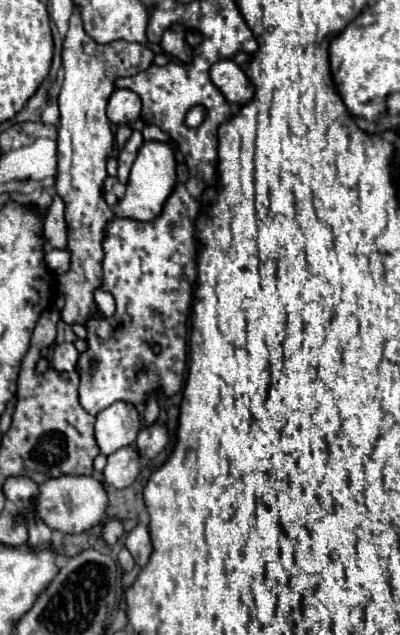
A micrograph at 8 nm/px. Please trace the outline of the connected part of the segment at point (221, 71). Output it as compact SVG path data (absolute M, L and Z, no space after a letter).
M221 60L211 66L211 82L231 104L243 104L253 96L253 84L233 60Z

